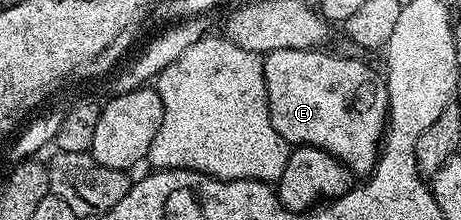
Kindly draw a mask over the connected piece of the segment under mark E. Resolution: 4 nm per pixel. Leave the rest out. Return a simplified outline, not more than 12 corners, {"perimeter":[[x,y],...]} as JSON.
{"perimeter":[[319,49],[263,57],[288,145],[375,172],[387,82]]}

